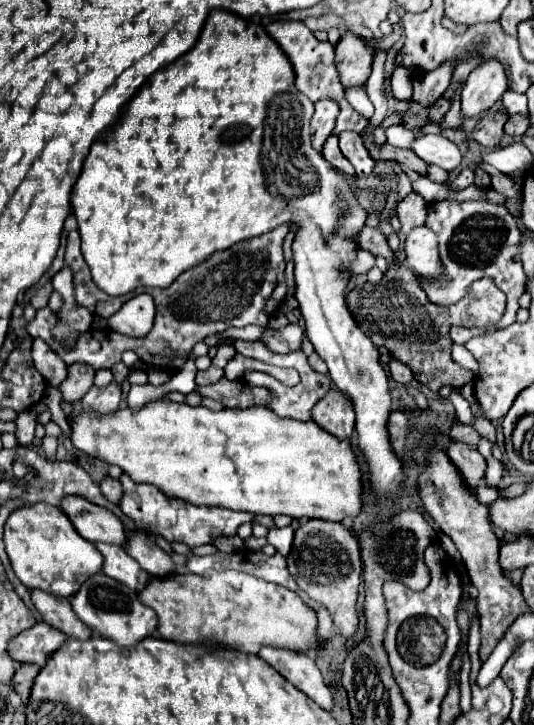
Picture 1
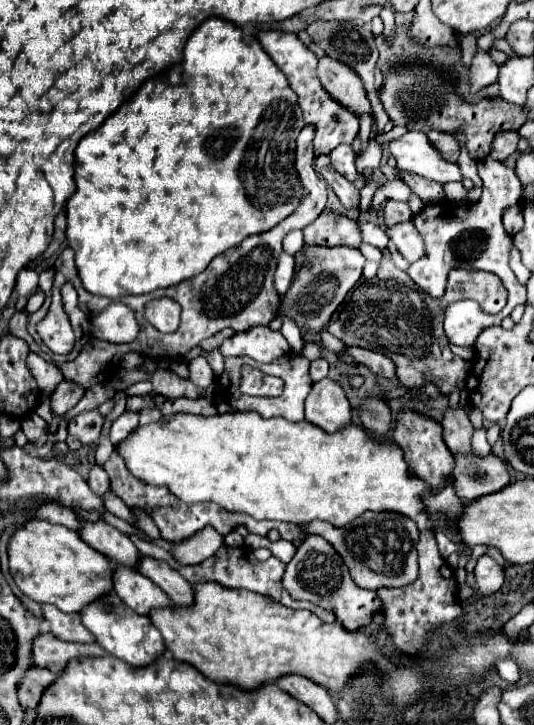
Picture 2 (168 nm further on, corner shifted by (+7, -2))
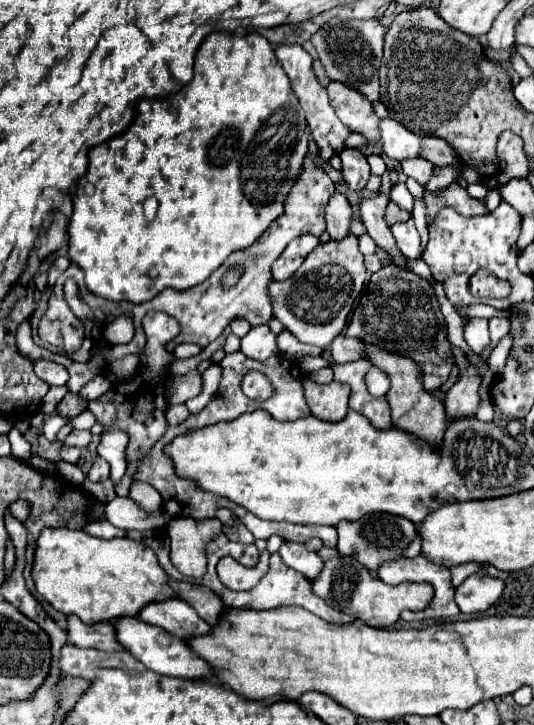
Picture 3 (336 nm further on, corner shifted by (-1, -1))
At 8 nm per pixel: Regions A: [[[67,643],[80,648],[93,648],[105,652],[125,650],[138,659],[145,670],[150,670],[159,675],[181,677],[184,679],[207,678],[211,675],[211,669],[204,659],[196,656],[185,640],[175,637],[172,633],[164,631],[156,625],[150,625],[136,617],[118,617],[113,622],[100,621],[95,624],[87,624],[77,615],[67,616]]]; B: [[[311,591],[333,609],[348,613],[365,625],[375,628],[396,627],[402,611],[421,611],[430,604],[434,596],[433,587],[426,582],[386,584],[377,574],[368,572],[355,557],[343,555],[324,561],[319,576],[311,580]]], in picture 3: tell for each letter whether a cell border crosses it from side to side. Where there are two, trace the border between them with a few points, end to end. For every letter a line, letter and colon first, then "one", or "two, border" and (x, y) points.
A: two, border (113, 622), (115, 638), (123, 649)
B: one

